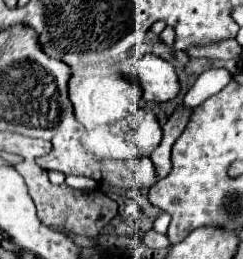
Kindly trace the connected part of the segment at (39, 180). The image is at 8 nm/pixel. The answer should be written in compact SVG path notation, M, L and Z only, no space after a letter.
M24 160L22 164L16 164L16 170L22 174L22 178L26 180L28 186L28 194L32 196L36 210L38 210L38 218L42 224L46 226L62 226L74 234L82 234L82 236L98 236L102 232L102 228L116 216L118 206L112 198L108 198L104 192L100 190L74 190L68 184L60 184L54 186L50 184L46 170L38 168L34 164L34 160Z

